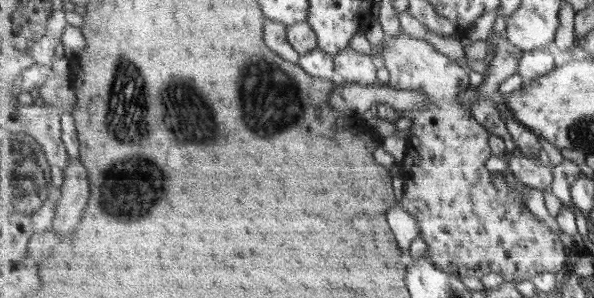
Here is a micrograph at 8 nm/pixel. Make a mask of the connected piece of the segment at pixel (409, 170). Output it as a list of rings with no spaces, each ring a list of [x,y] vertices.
[[[406,32],[400,33],[398,36],[394,36],[388,39],[385,39],[384,47],[383,47],[383,52],[381,54],[383,58],[383,64],[385,68],[389,71],[389,82],[388,85],[395,87],[396,89],[401,89],[401,90],[418,90],[418,91],[423,91],[424,93],[427,93],[429,95],[429,100],[428,100],[428,107],[426,109],[417,109],[416,111],[411,111],[411,118],[412,118],[412,125],[408,129],[408,143],[409,143],[409,148],[407,149],[406,152],[406,157],[403,159],[403,161],[400,163],[401,166],[401,171],[400,173],[402,179],[404,180],[404,192],[403,192],[403,197],[400,201],[400,204],[404,209],[407,209],[416,219],[419,221],[419,226],[421,229],[421,239],[427,244],[427,250],[425,251],[425,256],[438,268],[441,269],[442,271],[446,271],[450,273],[452,276],[457,276],[458,278],[464,278],[464,277],[475,277],[477,279],[480,279],[482,281],[482,278],[484,276],[489,275],[489,273],[496,273],[500,274],[506,281],[515,281],[515,282],[521,282],[525,280],[531,280],[532,277],[542,273],[542,272],[552,272],[555,273],[556,275],[560,275],[558,279],[561,279],[561,276],[564,275],[567,270],[566,270],[566,258],[567,258],[567,247],[564,246],[564,243],[562,243],[562,239],[558,236],[558,234],[554,233],[554,231],[550,230],[550,227],[548,225],[544,224],[544,222],[541,222],[538,220],[536,216],[534,216],[530,211],[526,208],[526,205],[522,202],[522,199],[520,198],[520,194],[516,192],[515,190],[512,190],[512,187],[510,187],[509,184],[506,184],[506,181],[504,180],[504,176],[502,176],[501,173],[499,172],[494,172],[491,169],[487,168],[487,161],[490,159],[492,155],[492,151],[490,151],[490,145],[488,145],[488,138],[490,137],[490,133],[487,130],[487,127],[484,127],[483,124],[477,121],[477,119],[473,116],[473,113],[471,112],[470,109],[466,109],[464,106],[462,106],[459,103],[459,95],[463,92],[466,91],[466,89],[470,88],[470,71],[466,68],[460,67],[460,65],[457,65],[455,61],[451,61],[450,57],[446,57],[446,55],[443,55],[440,53],[440,51],[437,51],[434,46],[432,46],[428,41],[422,40],[422,39],[415,39],[410,37]]]

